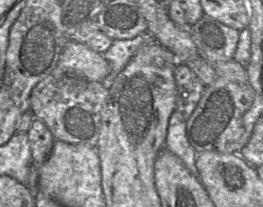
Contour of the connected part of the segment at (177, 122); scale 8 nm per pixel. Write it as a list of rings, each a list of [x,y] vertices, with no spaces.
[[[174,111],[170,116],[165,147],[181,160],[192,175],[199,178],[197,153],[189,142],[186,121],[178,111]]]

